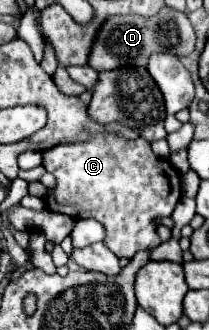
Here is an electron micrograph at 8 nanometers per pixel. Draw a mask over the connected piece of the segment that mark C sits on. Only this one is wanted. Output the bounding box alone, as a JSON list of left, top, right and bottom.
[42,133,182,259]

